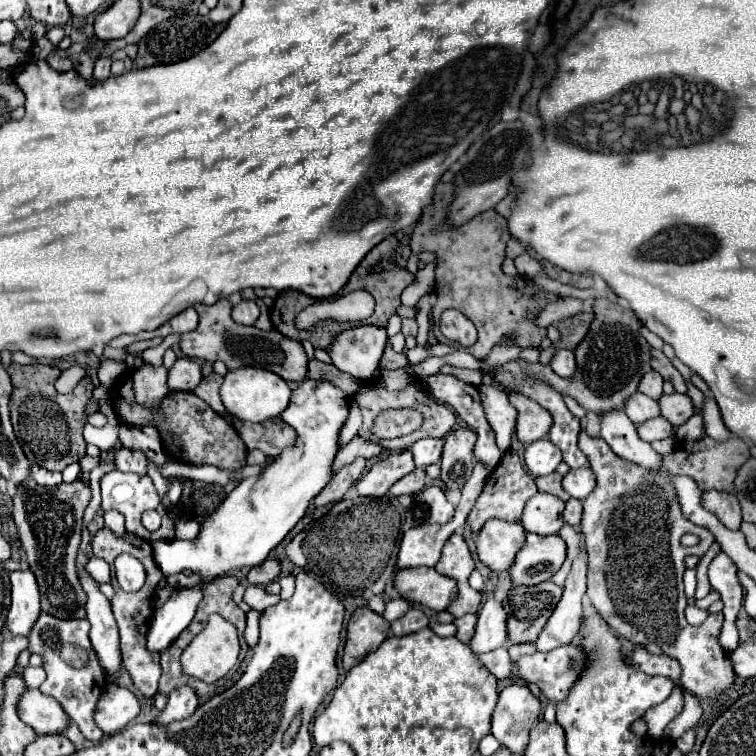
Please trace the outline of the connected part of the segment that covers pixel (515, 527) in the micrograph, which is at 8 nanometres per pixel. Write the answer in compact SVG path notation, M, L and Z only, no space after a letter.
M491 519L477 533L477 557L493 571L507 571L523 541L525 529L521 523Z

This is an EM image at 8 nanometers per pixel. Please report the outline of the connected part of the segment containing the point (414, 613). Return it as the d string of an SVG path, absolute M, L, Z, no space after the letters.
M411 607L401 619L397 619L395 623L391 623L391 633L401 637L401 635L409 635L409 633L415 633L423 627L427 627L429 621L427 621L427 615L421 611L421 609L415 609Z

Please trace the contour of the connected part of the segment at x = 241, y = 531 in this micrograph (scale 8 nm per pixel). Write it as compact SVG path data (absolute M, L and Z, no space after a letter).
M305 379L303 385L293 391L289 407L281 413L281 419L297 431L295 445L285 449L261 475L243 479L223 499L219 509L203 521L195 539L151 541L155 562L164 577L189 569L199 575L201 585L207 585L233 569L259 567L305 515L313 497L329 483L339 429L349 413L347 401L347 395L331 383Z

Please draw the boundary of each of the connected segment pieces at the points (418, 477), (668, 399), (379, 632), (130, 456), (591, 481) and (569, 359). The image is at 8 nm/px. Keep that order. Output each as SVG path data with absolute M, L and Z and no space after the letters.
M415 469L415 471L411 471L409 475L405 475L403 479L399 479L399 481L389 489L389 493L391 493L393 497L399 497L399 495L415 495L415 493L419 493L425 485L427 485L425 469Z
M663 393L659 399L659 407L661 407L661 415L673 427L683 425L693 415L693 403L689 395L681 395L681 393L671 393L671 395Z
M361 607L353 613L347 627L347 643L343 653L343 669L349 671L365 655L375 651L389 637L389 623L375 611Z
M123 445L115 447L115 463L119 471L131 471L131 473L139 473L145 475L145 453L139 449L127 449Z
M589 467L571 469L571 471L563 477L563 489L565 489L571 497L575 497L575 499L579 499L579 501L583 501L583 499L593 491L593 487L595 487L595 475L593 475L593 471L591 471Z
M557 349L553 359L551 359L551 367L557 375L561 377L571 377L575 373L575 355L571 349Z

